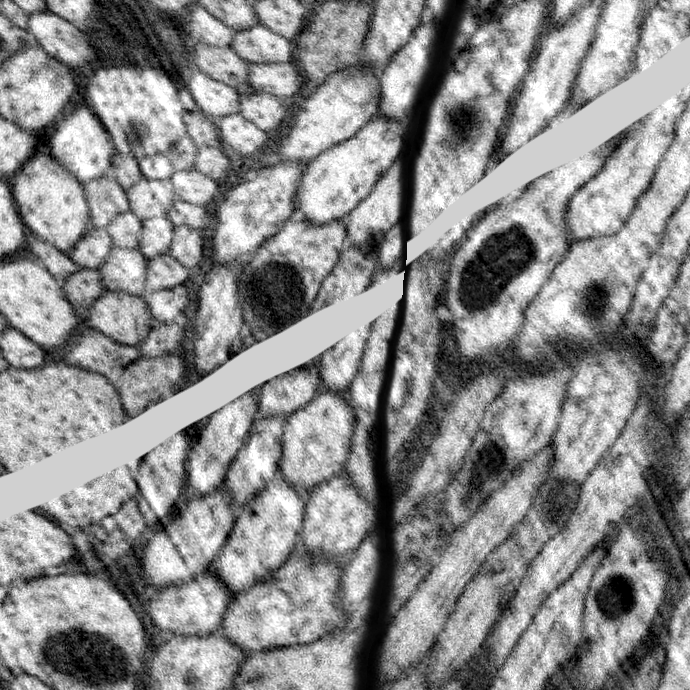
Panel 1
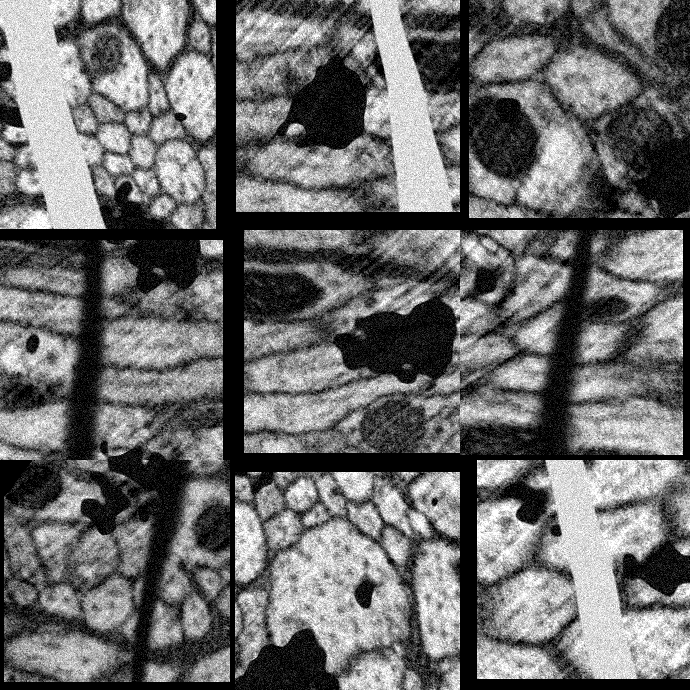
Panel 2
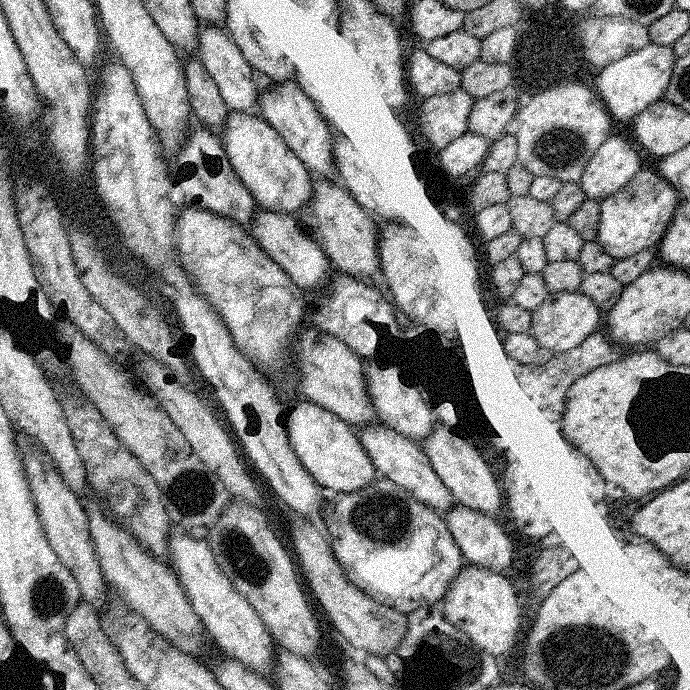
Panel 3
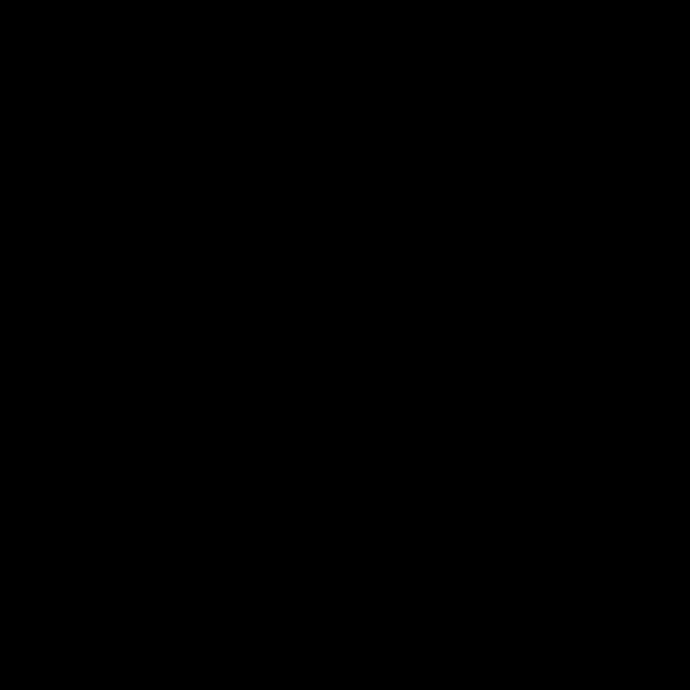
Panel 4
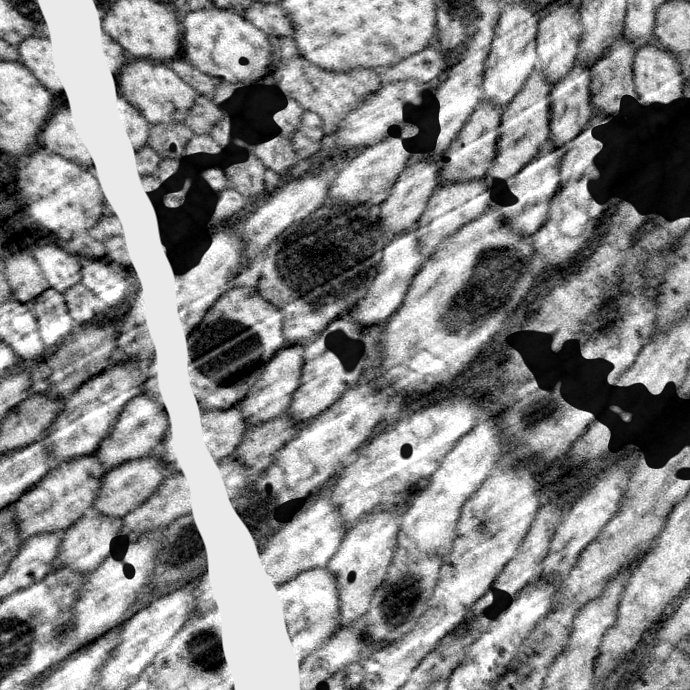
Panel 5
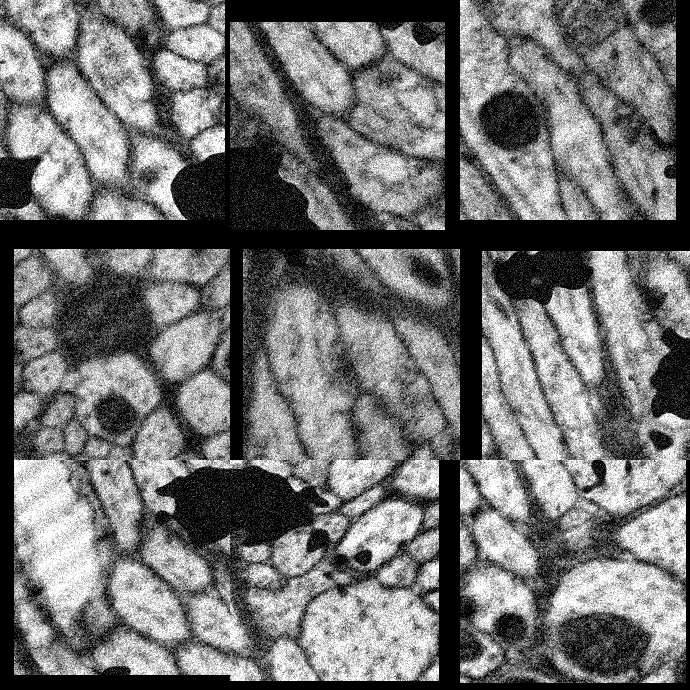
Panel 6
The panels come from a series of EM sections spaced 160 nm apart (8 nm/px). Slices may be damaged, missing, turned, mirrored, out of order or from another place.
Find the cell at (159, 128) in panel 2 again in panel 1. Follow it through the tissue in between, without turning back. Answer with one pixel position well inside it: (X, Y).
(80, 290)

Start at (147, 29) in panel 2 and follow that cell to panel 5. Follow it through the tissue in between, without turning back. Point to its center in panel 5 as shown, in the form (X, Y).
(146, 27)

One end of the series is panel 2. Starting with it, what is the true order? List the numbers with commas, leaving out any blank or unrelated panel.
2, 3, 6, 1, 5

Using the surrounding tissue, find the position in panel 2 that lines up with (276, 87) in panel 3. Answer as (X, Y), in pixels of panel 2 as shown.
(537, 280)

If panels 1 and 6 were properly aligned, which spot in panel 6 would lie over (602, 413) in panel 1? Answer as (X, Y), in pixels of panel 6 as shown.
(331, 444)

